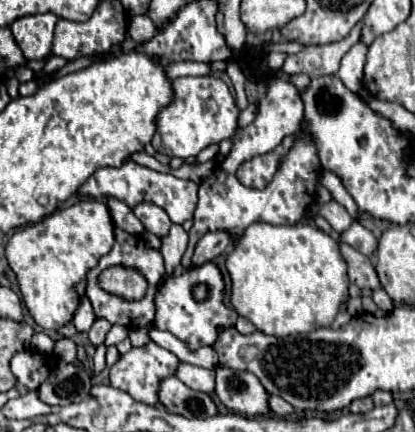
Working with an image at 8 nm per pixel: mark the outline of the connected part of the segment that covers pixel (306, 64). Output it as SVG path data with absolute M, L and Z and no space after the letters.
M357 23L353 27L351 35L345 37L345 41L329 43L329 45L311 45L311 47L305 47L301 53L289 55L283 65L283 71L287 71L289 75L305 73L309 77L337 73L341 57L349 51L351 45L355 45L359 41L361 29L363 29L363 23Z

